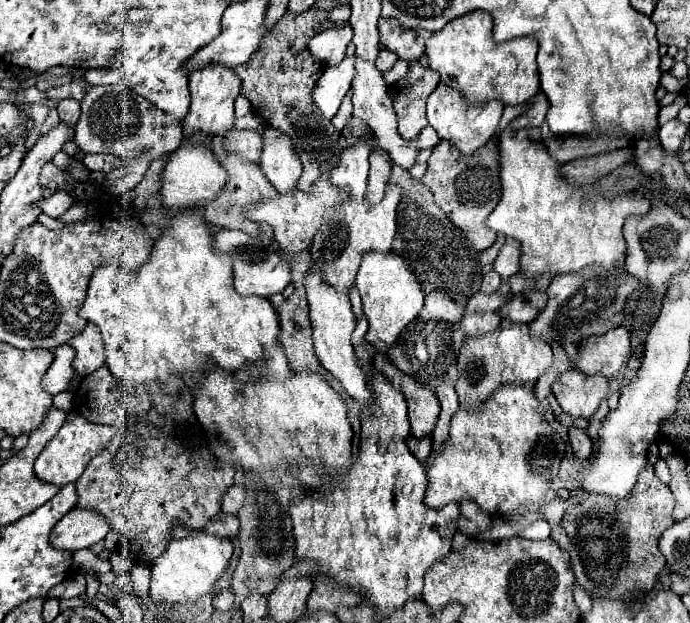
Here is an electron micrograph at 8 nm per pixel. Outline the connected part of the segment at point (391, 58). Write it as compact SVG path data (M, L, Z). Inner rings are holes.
M380 50L380 54L378 54L378 60L376 60L376 68L384 74L384 72L388 72L394 64L398 62L398 58L396 58L396 54L392 54L390 50Z

